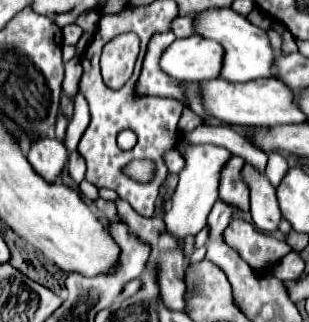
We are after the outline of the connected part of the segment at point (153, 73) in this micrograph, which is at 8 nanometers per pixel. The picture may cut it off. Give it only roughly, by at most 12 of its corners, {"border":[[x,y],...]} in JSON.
{"border":[[175,34],[153,36],[141,80],[141,94],[169,96],[187,106],[185,82],[161,72],[159,58]]}

